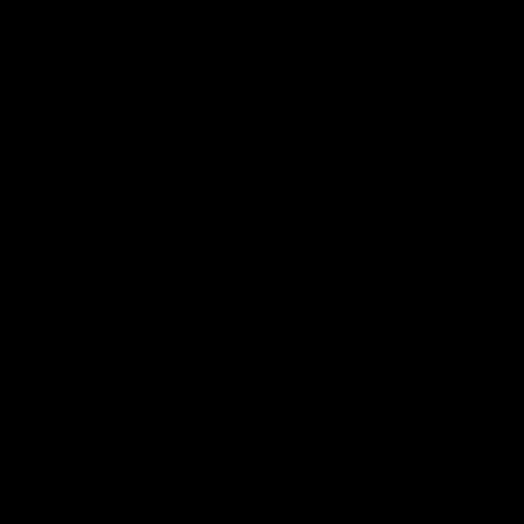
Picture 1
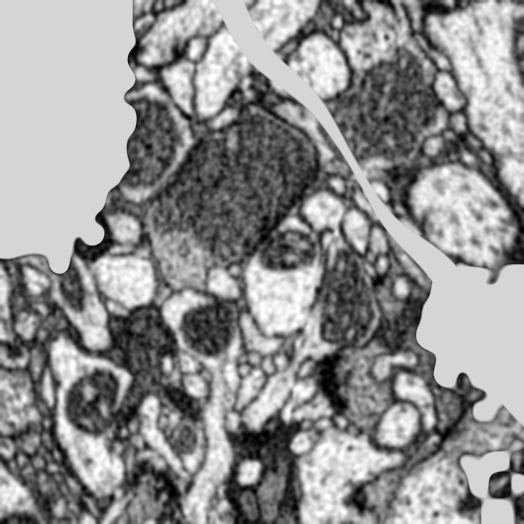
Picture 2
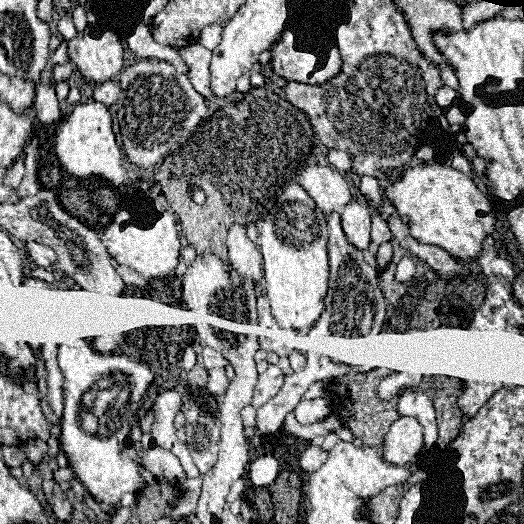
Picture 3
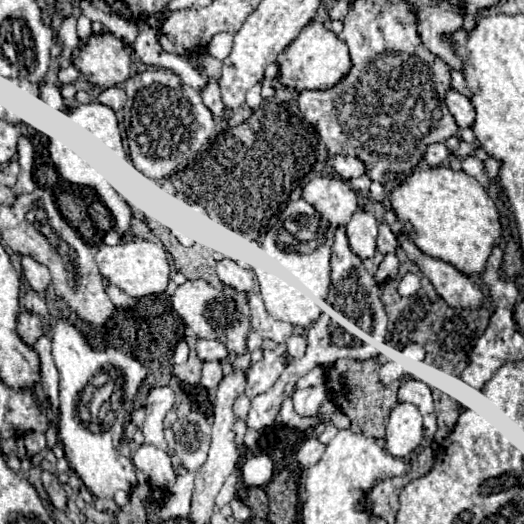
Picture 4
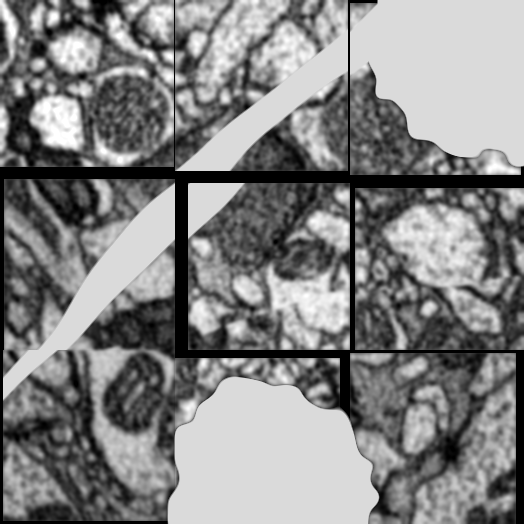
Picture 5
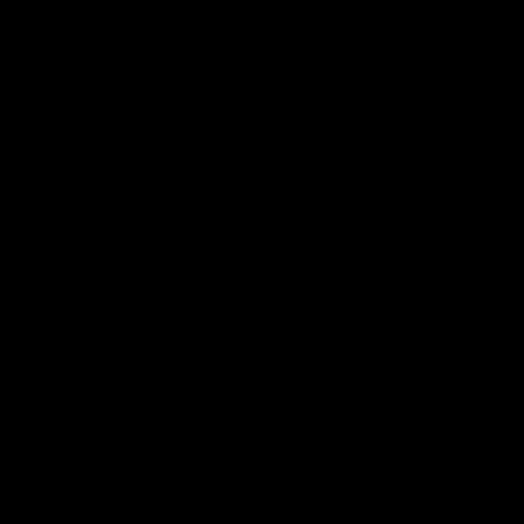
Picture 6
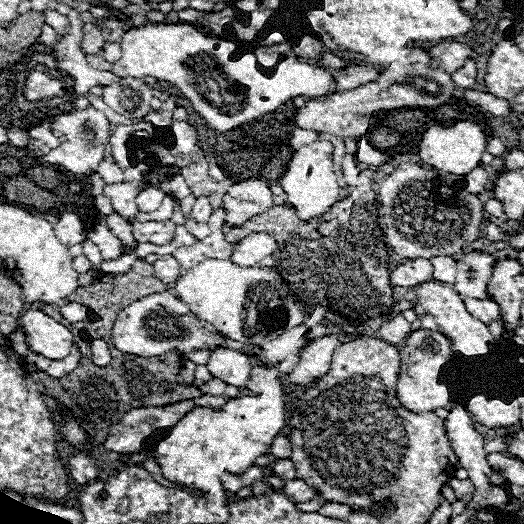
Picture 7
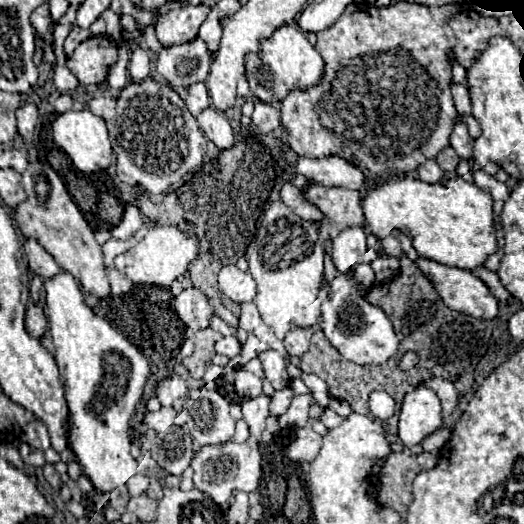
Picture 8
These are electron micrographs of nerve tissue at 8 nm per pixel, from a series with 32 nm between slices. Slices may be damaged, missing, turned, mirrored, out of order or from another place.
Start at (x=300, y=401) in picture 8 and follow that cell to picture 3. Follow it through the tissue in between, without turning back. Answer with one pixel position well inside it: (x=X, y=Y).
(x=308, y=413)

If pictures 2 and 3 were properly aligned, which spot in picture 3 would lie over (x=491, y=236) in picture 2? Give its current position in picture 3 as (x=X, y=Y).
(x=471, y=227)

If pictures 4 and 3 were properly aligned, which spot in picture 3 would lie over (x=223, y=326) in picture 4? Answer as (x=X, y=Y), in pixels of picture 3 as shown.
(x=230, y=338)

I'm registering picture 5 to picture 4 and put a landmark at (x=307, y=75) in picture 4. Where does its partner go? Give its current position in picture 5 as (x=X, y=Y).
(x=278, y=73)

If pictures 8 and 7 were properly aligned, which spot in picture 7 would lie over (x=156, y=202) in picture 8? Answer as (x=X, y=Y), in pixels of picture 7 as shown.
(x=371, y=182)

